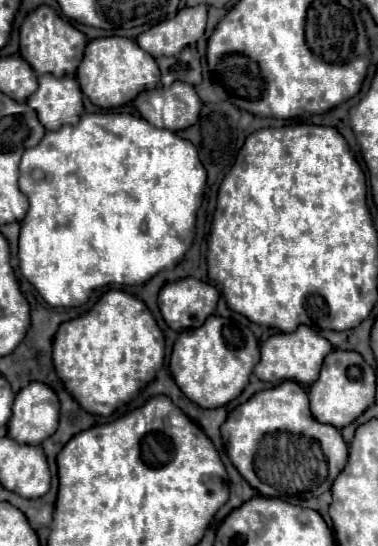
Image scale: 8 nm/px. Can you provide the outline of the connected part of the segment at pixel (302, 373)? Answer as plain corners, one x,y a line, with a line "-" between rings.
301,324
295,332
289,332
289,334
281,332
281,334
269,336
261,344
261,360
253,372
257,374
257,378
271,382
271,384
277,384
283,380
293,380
303,386
309,386
309,384
313,384
313,380
317,380
317,372
321,370
321,364
331,350
333,350
333,346
327,338
323,338
317,330

